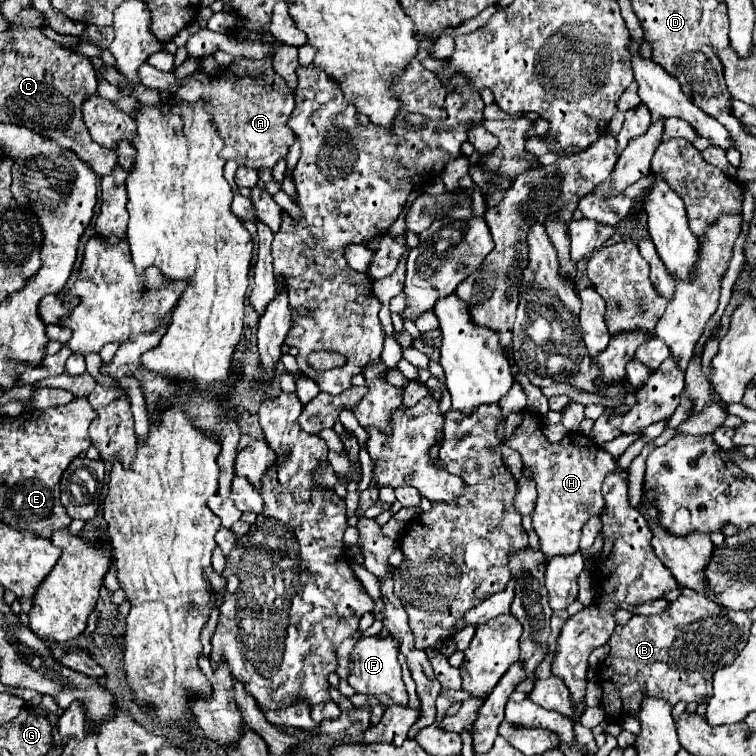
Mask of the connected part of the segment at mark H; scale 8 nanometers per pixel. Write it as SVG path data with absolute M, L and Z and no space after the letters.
M529 409L507 415L503 443L521 455L525 469L531 471L531 479L537 485L533 527L539 535L543 555L555 557L579 551L583 523L587 523L591 515L601 513L605 505L601 501L601 485L605 475L615 471L617 459L599 445L595 447L593 441L581 433L569 433L559 443L547 441L543 435L543 417Z

